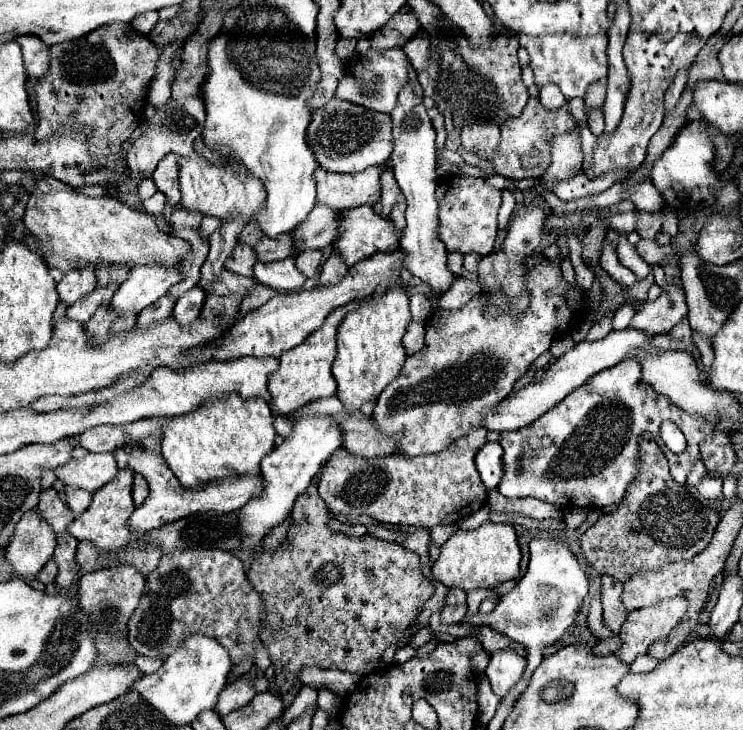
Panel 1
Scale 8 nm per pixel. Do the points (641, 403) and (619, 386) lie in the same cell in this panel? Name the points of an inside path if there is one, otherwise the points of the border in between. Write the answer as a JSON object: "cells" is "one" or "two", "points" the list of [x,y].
{"cells":"one","points":[[627,397]]}

